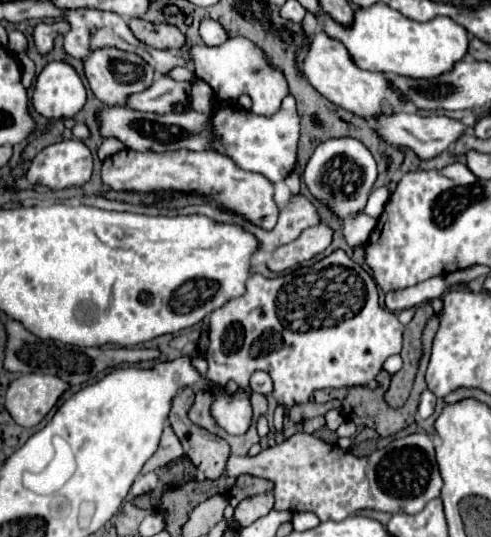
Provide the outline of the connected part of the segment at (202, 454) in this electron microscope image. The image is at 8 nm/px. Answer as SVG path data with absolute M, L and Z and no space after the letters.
M183 388L173 398L169 420L171 420L175 434L181 440L187 456L197 466L197 470L201 470L207 480L217 480L219 476L225 474L231 448L223 438L207 432L205 428L195 426L187 418L187 412L193 404L193 396L195 396L195 392L191 388Z

